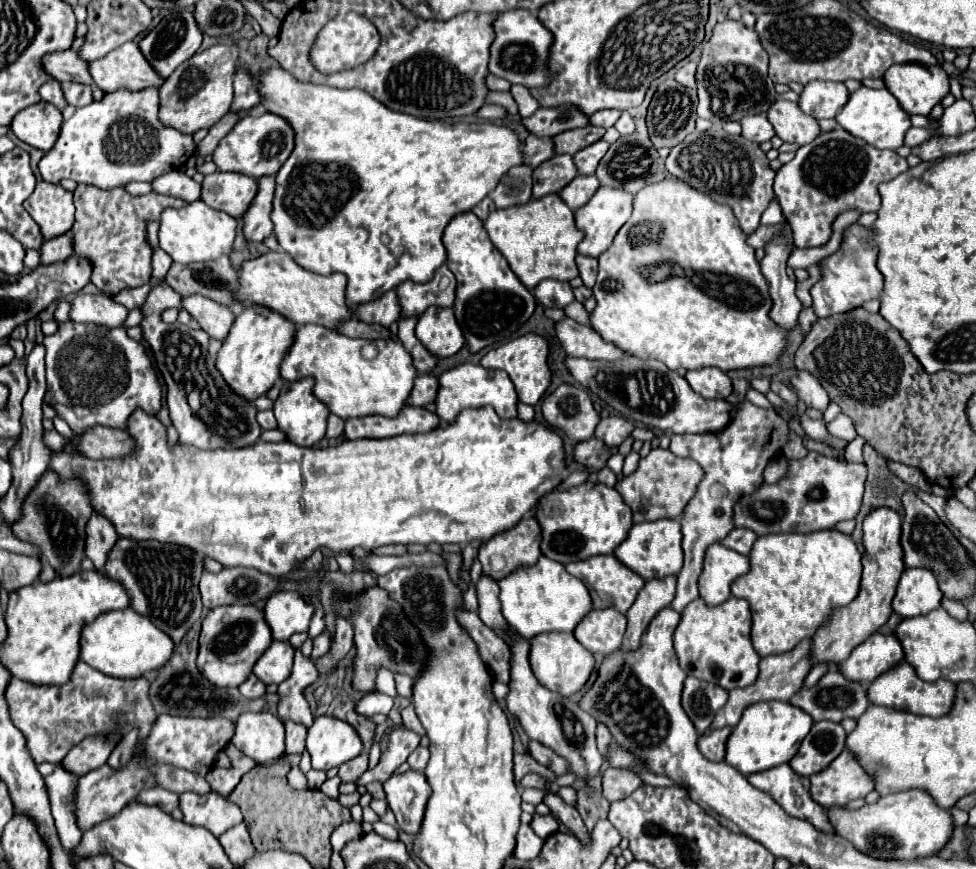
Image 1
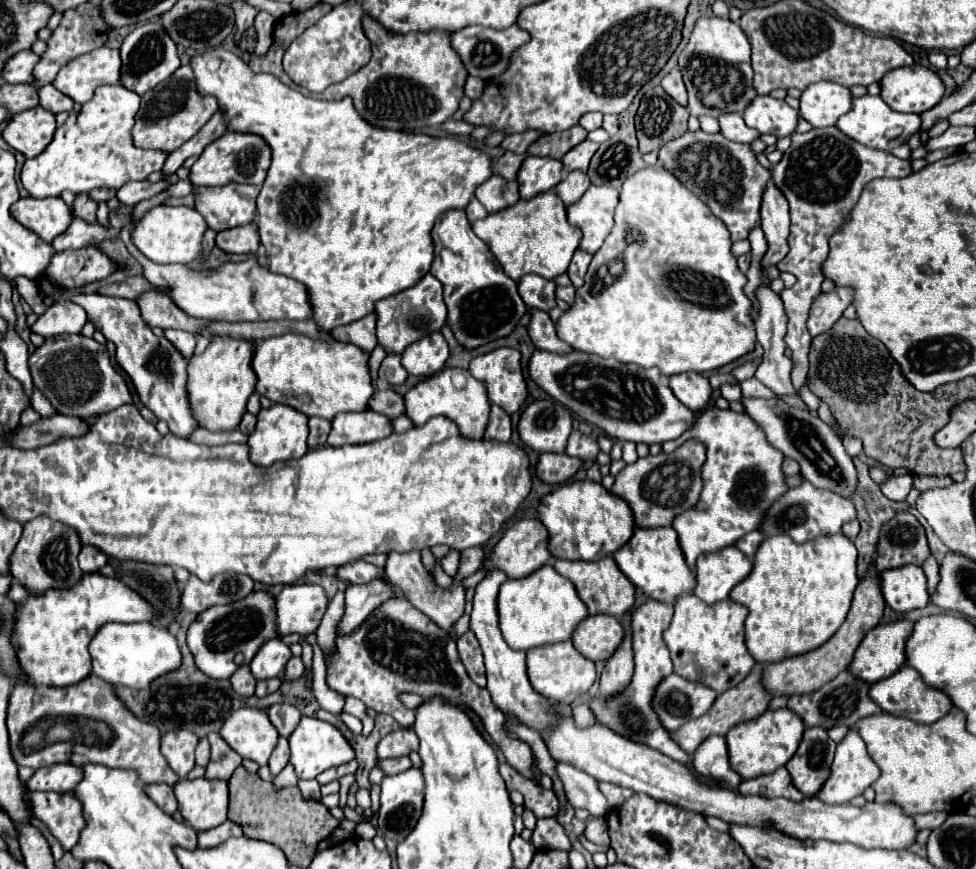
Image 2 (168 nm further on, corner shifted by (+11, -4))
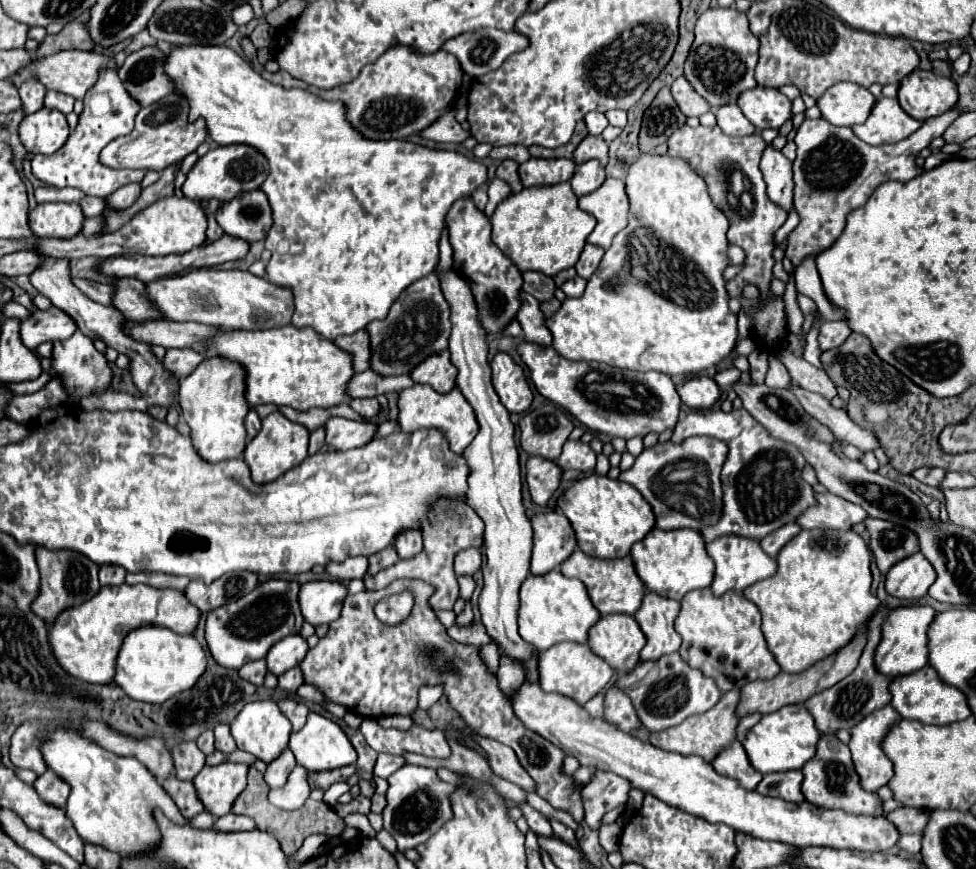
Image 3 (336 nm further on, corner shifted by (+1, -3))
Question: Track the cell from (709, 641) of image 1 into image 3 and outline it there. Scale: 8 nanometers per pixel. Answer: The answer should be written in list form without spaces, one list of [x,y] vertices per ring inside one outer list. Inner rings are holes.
[[[709,587],[687,593],[681,601],[681,613],[675,619],[675,631],[683,639],[679,649],[683,661],[715,679],[723,693],[743,687],[743,683],[751,683],[755,679],[771,679],[781,671],[761,633],[759,609],[741,593],[727,591],[723,597],[715,597]]]

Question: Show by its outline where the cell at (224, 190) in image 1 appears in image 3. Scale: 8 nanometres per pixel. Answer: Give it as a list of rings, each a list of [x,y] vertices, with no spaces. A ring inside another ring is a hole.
[[[261,189],[247,191],[231,201],[225,201],[217,209],[215,219],[225,233],[241,237],[249,243],[265,239],[273,223],[267,195],[263,195]]]

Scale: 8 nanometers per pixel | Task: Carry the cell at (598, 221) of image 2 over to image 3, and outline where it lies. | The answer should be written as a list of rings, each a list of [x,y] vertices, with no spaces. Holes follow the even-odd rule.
[[[607,177],[599,189],[579,199],[579,207],[597,219],[597,227],[587,241],[607,249],[613,237],[627,225],[629,199],[625,193],[625,183],[621,179]]]

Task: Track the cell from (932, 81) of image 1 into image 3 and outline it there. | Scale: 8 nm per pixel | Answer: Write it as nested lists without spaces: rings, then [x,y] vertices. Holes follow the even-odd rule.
[[[915,69],[903,79],[897,95],[903,111],[919,121],[945,113],[957,103],[957,97],[957,85],[949,77],[923,69]]]

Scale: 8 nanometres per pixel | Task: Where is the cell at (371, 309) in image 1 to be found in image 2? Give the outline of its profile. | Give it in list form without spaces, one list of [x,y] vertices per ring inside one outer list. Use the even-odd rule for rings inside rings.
[[[369,314],[353,324],[347,324],[345,328],[335,328],[331,332],[331,336],[339,342],[349,342],[349,344],[355,344],[359,346],[363,352],[371,354],[373,348],[377,346],[377,336],[373,336],[373,324],[375,324],[375,316]]]

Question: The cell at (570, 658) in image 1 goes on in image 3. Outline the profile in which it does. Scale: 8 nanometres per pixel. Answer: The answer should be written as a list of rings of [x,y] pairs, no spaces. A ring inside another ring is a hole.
[[[557,643],[547,651],[539,653],[539,685],[547,693],[561,693],[575,699],[579,705],[585,705],[611,681],[613,669],[597,655],[591,653],[587,645],[581,643]]]

